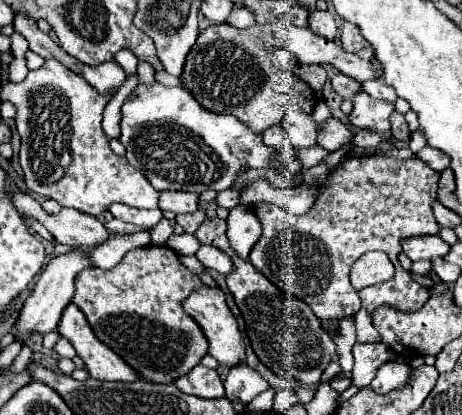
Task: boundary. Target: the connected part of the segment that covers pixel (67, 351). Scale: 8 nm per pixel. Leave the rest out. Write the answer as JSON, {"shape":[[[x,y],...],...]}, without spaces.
{"shape":[[[60,336],[60,338],[58,338],[58,342],[56,342],[54,350],[56,350],[60,356],[64,356],[64,358],[74,358],[74,356],[76,356],[76,352],[74,352],[72,344],[70,344],[64,336]]]}

